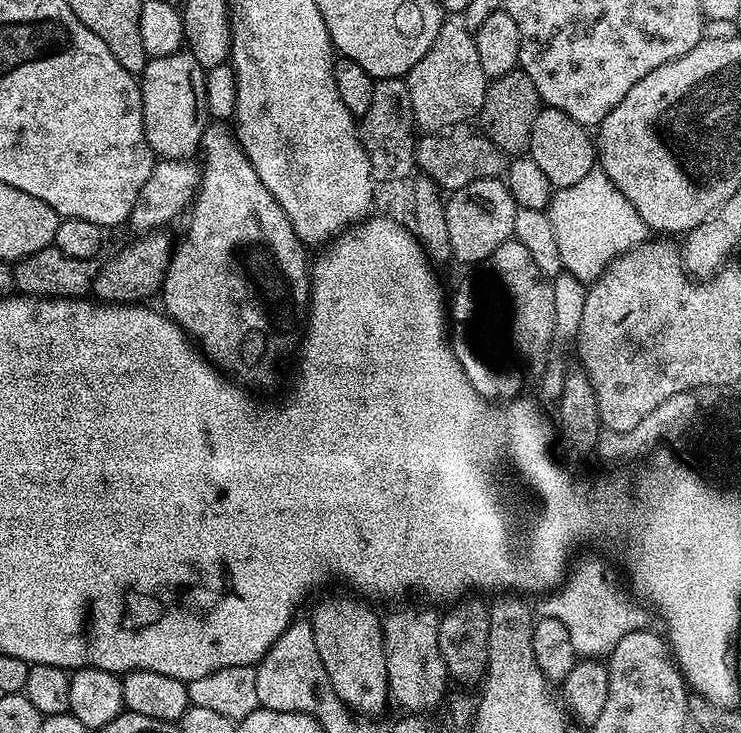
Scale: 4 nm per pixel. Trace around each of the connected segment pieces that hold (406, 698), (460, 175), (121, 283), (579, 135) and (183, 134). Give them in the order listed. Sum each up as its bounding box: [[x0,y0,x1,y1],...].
[[382,608,450,714],[416,123,510,193],[90,230,174,303],[527,107,598,189],[139,50,210,160]]

